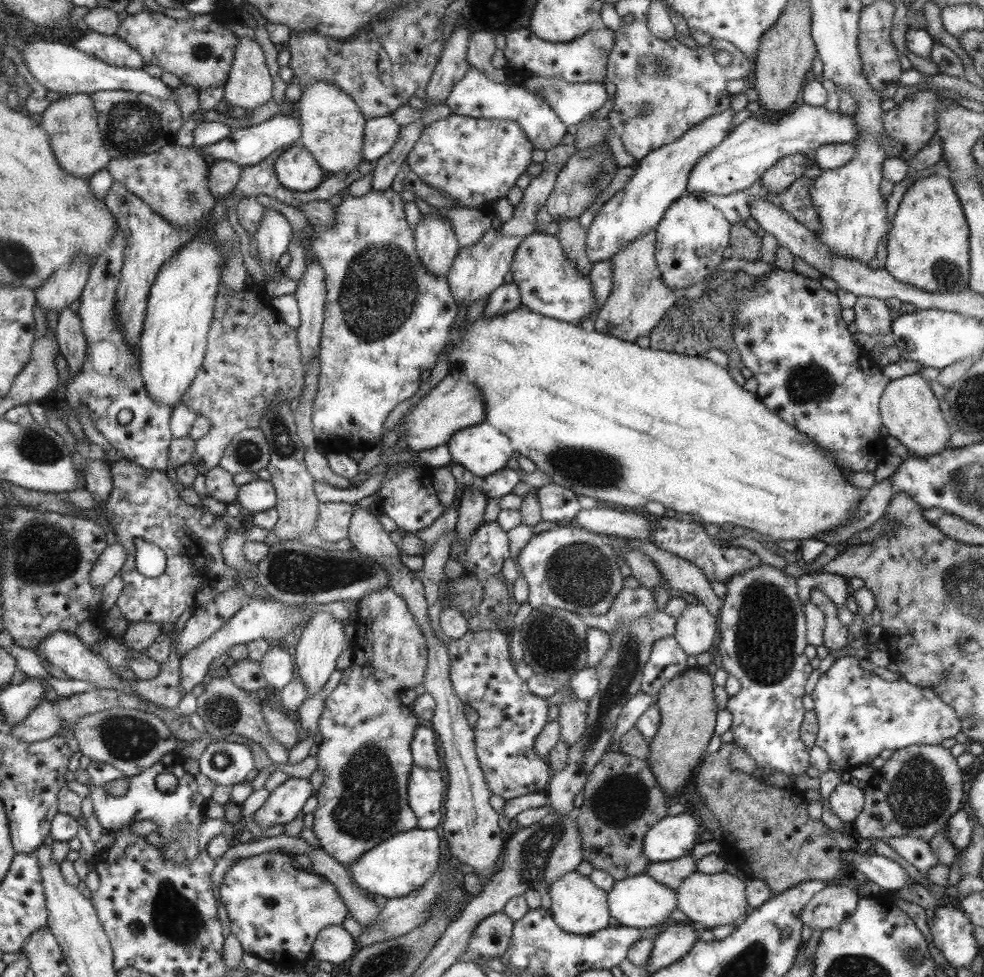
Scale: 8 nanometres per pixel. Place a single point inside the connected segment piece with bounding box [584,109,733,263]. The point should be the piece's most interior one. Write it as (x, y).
(659, 179)

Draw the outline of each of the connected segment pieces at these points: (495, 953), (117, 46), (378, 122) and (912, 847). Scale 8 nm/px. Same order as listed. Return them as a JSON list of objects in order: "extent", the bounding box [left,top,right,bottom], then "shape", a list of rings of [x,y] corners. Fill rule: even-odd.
[{"extent":[467,911,513,959],"shape":[[[503,911],[483,919],[471,932],[467,952],[471,951],[483,959],[499,958],[512,939],[513,923],[511,917],[505,916]]]},{"extent":[72,30,144,69],"shape":[[[87,30],[72,44],[73,47],[107,61],[110,65],[141,69],[144,62],[141,55],[133,51],[129,44],[117,36],[107,36]]]},{"extent":[364,115,399,164],"shape":[[[389,115],[367,119],[364,124],[364,160],[373,164],[387,154],[398,139],[399,131],[399,124]]]},{"extent":[885,835,939,876],"shape":[[[909,835],[891,837],[885,844],[923,876],[926,876],[929,868],[933,868],[939,862],[928,841],[919,837]]]}]

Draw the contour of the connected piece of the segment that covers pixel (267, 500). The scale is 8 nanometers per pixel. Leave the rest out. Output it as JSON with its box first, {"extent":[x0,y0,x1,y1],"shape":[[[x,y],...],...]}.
{"extent":[235,479,276,514],"shape":[[[256,479],[237,488],[235,504],[240,507],[243,514],[269,511],[276,507],[276,490],[271,482]]]}

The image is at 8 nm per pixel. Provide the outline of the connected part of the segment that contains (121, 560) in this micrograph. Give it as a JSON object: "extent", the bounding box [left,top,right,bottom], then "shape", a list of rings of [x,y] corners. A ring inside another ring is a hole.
{"extent":[92,542,127,589],"shape":[[[118,542],[109,545],[97,559],[96,566],[92,570],[92,582],[95,589],[103,589],[107,586],[120,570],[127,560],[127,551],[122,544]]]}

